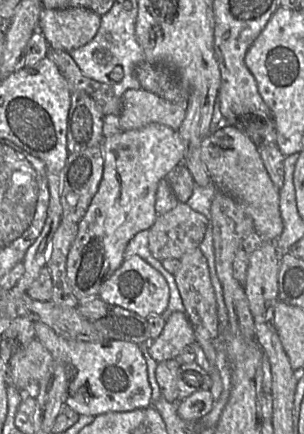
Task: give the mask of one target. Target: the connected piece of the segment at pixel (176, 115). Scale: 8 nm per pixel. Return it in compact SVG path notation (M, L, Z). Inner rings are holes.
M142 88L129 89L121 98L123 107L119 120L122 130L139 129L149 124L162 124L178 130L186 115L186 107Z

